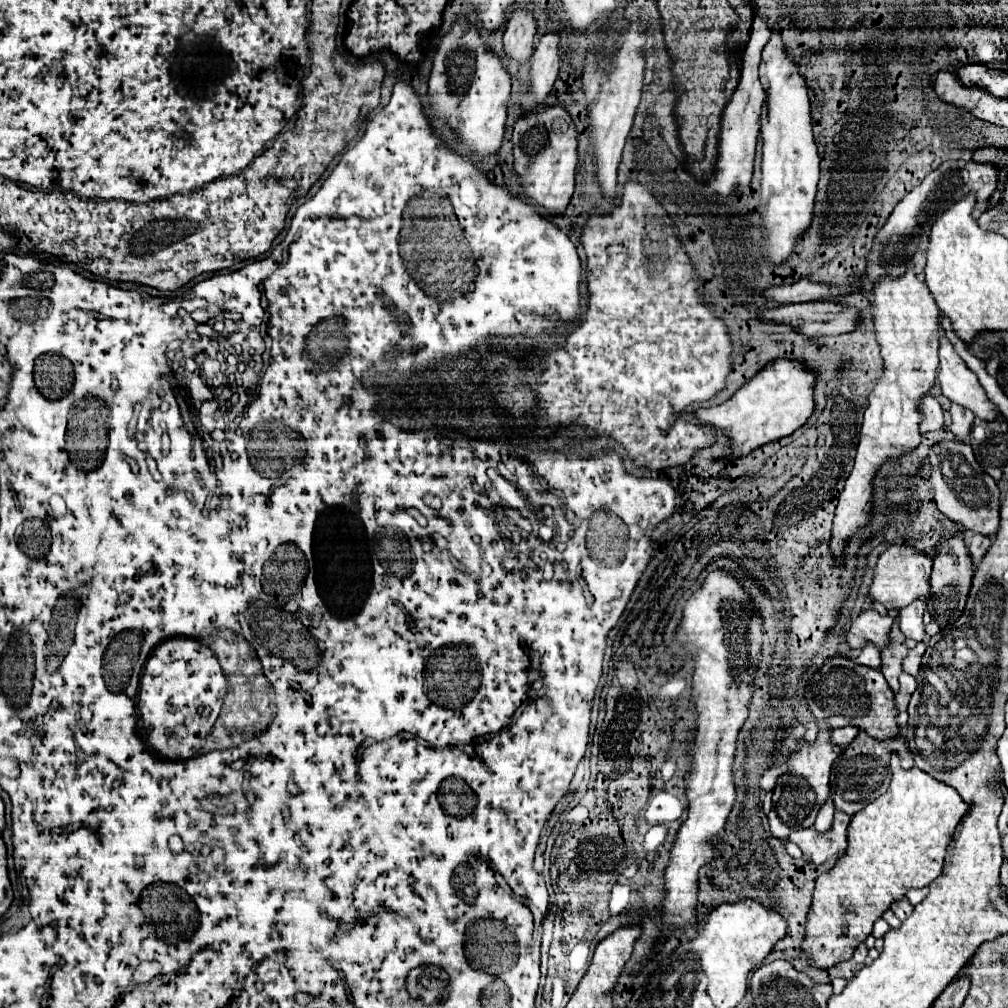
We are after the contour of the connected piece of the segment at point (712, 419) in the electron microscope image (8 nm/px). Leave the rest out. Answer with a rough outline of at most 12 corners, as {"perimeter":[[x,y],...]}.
{"perimeter":[[776,360],[694,418],[728,460],[790,436],[812,414],[814,376]]}

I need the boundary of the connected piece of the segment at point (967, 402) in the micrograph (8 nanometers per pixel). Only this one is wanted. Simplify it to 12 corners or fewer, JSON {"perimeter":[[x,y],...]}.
{"perimeter":[[938,330],[938,386],[948,400],[994,420],[976,374]]}

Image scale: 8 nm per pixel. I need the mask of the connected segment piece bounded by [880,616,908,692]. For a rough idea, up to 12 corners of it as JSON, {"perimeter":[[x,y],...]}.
{"perimeter":[[894,616],[890,642],[880,648],[882,674],[898,690],[898,674],[908,654]]}

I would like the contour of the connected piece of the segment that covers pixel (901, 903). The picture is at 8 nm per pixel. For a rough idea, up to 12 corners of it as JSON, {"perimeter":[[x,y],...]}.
{"perimeter":[[906,898],[894,900],[890,908],[900,920],[906,920],[912,906]]}

